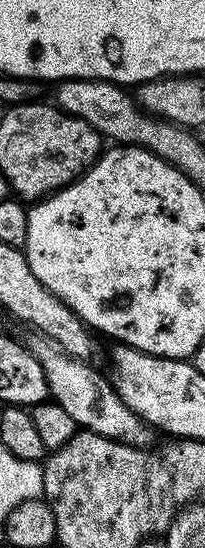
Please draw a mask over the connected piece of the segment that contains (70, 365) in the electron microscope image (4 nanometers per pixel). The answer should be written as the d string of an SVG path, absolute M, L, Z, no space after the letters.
M34 337L34 340L29 340L28 346L44 369L50 399L59 403L71 415L72 421L78 423L79 428L109 439L118 439L121 443L137 444L141 440L138 438L144 430L142 419L136 413L132 413L132 409L128 409L124 401L120 401L109 378L103 372L101 375L100 372L93 371L89 362L74 359L45 337Z

